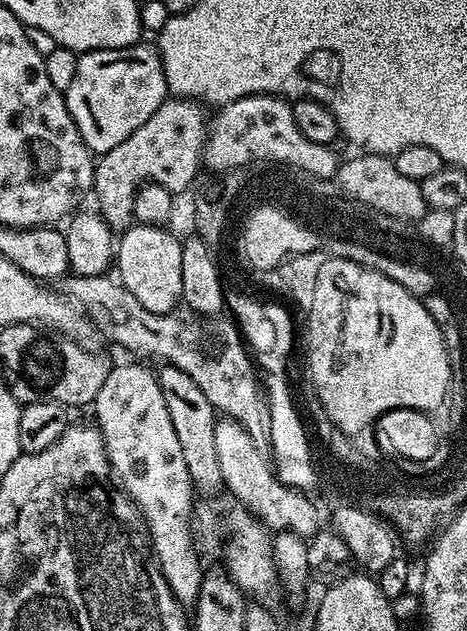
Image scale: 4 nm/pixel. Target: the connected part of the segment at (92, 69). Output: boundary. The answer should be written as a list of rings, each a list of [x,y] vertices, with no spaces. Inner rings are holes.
[[[139,41],[124,49],[79,54],[76,77],[72,77],[72,85],[68,85],[64,94],[68,113],[72,113],[72,121],[76,121],[76,129],[90,152],[116,149],[120,141],[136,133],[136,129],[140,129],[140,125],[144,125],[168,98],[157,46],[150,44],[149,47],[146,41]]]

